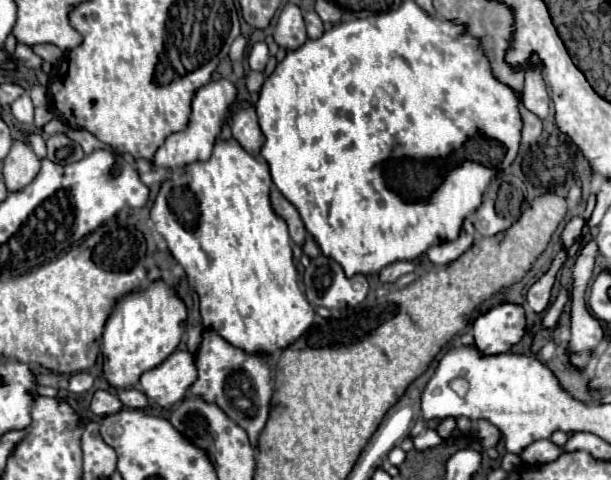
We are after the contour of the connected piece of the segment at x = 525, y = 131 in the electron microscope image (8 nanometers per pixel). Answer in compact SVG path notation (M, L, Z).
M520 102L518 108L520 108L520 114L522 114L522 122L524 122L524 126L522 126L522 144L532 144L542 132L542 120L536 118L530 110L526 110L522 106L522 102Z

